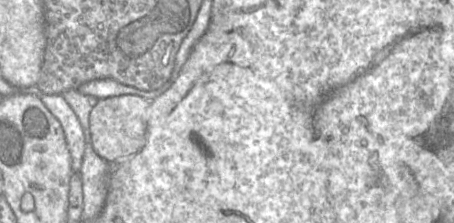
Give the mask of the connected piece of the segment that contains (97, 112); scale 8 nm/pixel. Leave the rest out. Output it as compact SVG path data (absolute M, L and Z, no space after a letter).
M136 95L98 100L89 116L91 141L95 152L109 163L119 163L138 153L147 141L147 111L151 101Z

